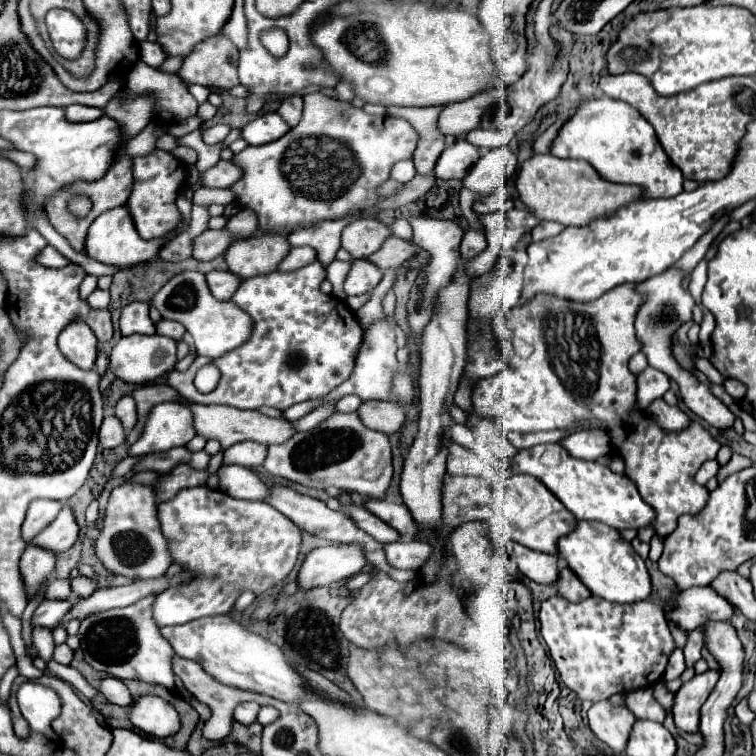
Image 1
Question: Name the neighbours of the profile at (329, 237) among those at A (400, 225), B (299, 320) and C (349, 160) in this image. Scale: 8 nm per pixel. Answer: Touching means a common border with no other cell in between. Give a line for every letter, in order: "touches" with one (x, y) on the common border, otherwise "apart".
A: apart
B: touches (320, 264)
C: touches (317, 222)

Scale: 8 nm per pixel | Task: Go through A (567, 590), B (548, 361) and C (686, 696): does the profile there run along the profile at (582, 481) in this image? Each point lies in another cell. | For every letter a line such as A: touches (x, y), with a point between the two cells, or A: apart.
A: apart
B: touches (642, 496)
C: apart

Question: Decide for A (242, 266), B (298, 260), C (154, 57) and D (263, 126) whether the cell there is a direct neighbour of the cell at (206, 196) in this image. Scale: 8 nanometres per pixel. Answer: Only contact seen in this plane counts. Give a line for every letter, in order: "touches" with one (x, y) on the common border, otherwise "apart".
A: apart
B: apart
C: apart
D: apart

